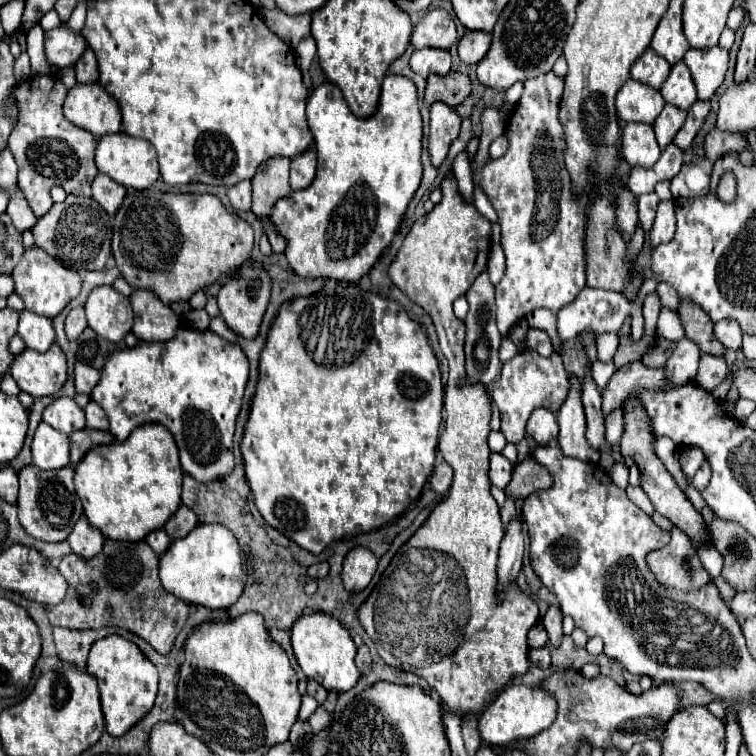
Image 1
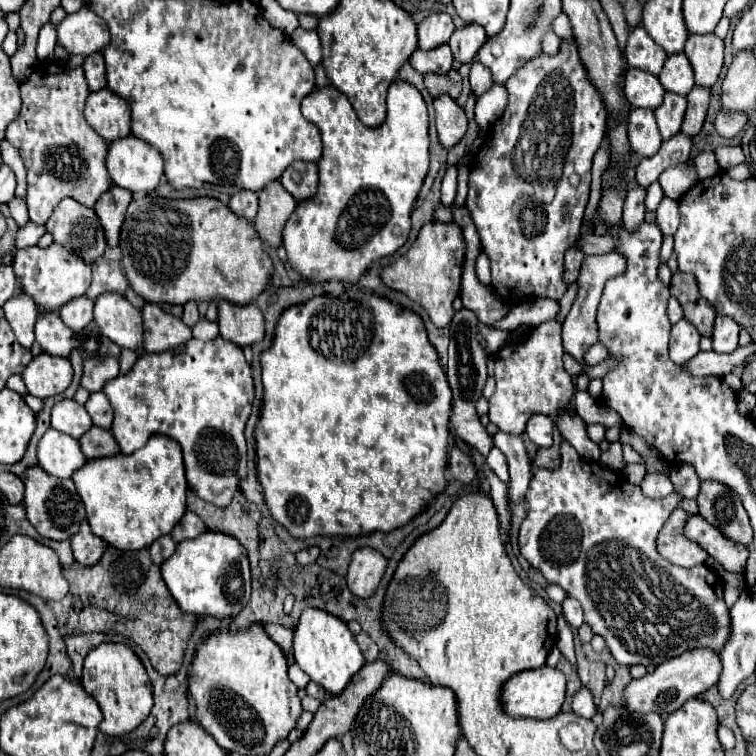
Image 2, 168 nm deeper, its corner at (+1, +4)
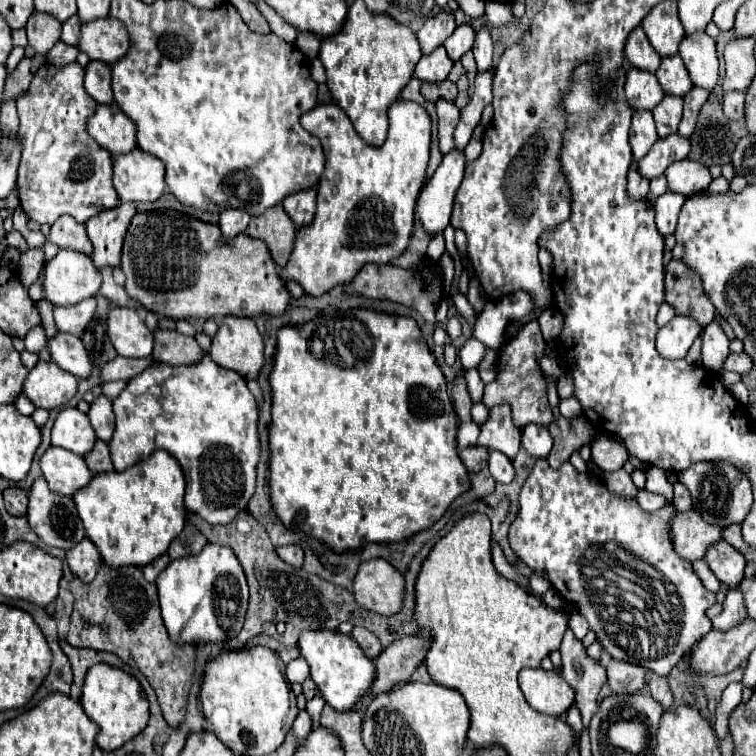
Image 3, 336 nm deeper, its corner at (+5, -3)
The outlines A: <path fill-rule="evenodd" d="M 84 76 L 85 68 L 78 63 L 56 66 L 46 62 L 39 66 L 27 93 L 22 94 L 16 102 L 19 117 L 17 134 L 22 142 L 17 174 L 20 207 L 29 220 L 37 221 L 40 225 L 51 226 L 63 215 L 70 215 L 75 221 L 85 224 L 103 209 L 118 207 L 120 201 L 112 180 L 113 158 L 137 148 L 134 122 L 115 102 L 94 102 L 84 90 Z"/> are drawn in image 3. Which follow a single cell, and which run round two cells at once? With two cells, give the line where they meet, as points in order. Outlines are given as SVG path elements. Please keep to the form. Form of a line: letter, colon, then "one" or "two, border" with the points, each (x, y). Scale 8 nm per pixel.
A: two, border (97, 104), (94, 112), (87, 119), (86, 129), (112, 158)

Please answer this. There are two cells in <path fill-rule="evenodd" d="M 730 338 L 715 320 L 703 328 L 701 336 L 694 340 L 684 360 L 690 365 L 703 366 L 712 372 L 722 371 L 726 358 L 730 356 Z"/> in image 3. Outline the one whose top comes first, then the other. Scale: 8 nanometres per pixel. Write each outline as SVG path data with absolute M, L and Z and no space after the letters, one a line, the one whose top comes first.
M715 320L708 323L701 332L701 366L712 372L722 371L726 358L730 356L730 338Z
M698 336L694 340L692 347L688 350L688 354L684 357L684 360L689 362L690 365L701 366L702 356L701 356L701 336Z

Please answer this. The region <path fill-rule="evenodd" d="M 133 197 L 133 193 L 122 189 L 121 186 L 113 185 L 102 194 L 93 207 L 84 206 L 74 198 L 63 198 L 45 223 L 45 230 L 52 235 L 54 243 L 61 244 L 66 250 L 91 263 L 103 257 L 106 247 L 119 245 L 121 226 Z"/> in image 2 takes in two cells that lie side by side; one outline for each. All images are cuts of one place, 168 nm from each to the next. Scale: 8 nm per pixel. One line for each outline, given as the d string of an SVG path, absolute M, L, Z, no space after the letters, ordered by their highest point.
M113 185L102 194L102 197L93 206L111 247L119 245L121 226L126 217L128 205L130 205L133 197L133 193L122 189L121 186Z
M63 198L55 206L49 220L45 223L45 230L52 235L54 243L61 244L66 250L81 256L87 263L103 257L104 250L109 246L106 233L98 219L98 215L95 214L94 208L84 206L74 198Z

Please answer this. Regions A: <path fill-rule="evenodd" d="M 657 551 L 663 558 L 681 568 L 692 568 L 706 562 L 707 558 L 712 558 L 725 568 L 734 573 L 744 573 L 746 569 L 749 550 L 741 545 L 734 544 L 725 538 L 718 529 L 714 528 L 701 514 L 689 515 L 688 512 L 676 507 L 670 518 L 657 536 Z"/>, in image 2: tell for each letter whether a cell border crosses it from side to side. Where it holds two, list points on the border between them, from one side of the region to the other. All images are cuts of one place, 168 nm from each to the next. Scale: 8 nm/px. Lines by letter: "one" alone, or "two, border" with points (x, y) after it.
A: two, border (688, 514), (683, 525), (684, 534), (708, 555)

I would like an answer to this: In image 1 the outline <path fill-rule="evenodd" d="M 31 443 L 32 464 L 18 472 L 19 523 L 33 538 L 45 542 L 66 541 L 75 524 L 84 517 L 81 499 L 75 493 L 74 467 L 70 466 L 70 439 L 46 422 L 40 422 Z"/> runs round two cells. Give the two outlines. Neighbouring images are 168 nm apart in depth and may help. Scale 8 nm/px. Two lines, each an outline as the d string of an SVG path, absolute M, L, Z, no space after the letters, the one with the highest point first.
M40 422L31 443L32 464L40 470L60 470L70 466L70 439L46 422Z
M34 464L18 472L19 523L33 538L45 542L66 541L75 524L84 517L81 499L75 493L74 467L60 470L40 470Z

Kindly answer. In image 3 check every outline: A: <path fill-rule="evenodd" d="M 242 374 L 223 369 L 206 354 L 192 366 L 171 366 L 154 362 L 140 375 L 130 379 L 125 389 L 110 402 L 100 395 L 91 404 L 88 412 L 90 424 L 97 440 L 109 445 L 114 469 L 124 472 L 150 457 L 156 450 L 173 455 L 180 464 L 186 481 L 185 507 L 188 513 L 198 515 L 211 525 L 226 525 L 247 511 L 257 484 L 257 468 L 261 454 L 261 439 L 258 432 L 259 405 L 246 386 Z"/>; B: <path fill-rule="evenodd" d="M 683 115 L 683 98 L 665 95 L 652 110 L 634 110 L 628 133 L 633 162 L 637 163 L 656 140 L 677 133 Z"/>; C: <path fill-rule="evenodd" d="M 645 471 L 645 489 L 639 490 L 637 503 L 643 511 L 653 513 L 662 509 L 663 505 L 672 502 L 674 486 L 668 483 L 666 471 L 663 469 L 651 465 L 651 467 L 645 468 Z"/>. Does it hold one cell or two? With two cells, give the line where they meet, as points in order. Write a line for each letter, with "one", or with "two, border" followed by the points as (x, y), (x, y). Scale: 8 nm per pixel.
A: two, border (111, 402), (114, 414), (114, 429), (107, 443)
B: two, border (651, 110), (650, 112), (659, 137)
C: two, border (645, 489), (661, 494), (668, 502)

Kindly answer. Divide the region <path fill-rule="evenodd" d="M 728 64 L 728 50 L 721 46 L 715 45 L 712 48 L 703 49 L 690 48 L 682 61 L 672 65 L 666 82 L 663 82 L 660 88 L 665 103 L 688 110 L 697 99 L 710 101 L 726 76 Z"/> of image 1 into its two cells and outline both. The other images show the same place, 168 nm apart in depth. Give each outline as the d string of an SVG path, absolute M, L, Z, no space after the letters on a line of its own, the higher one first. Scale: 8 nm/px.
M715 45L712 48L690 48L682 61L689 67L699 100L710 101L726 76L729 64L728 50Z
M684 61L672 65L660 91L665 103L678 106L682 110L688 110L698 99L692 74Z

